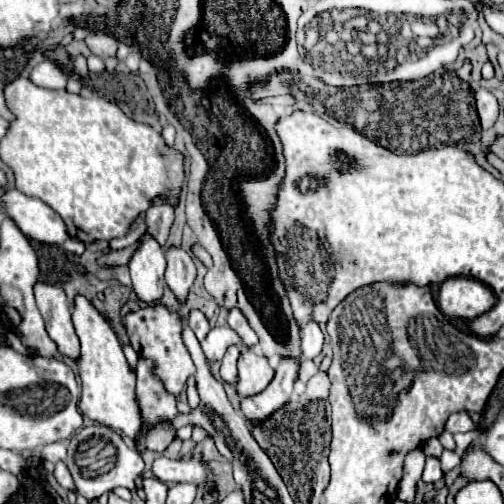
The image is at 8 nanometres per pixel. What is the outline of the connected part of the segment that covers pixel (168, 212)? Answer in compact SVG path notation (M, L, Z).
M158 195L156 199L152 199L146 211L146 225L148 225L148 233L156 237L156 241L162 247L168 241L168 229L172 221L174 221L174 209L168 205L168 199L164 199L164 195Z

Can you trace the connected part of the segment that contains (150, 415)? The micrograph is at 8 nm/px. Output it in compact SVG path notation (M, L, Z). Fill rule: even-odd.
M138 359L138 369L136 369L136 399L140 399L140 415L144 415L144 433L148 433L148 429L150 429L150 427L154 427L154 425L156 425L158 421L169 421L173 425L173 427L176 429L176 423L172 423L172 421L174 421L174 419L176 419L178 415L186 415L186 414L178 413L175 407L175 397L173 397L172 395L168 395L164 387L160 385L160 381L158 381L158 379L156 379L156 377L154 377L154 375L150 373L150 369L152 369L152 361L146 361L146 359Z

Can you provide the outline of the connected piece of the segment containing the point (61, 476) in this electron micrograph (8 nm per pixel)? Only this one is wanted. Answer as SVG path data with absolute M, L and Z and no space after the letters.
M58 461L56 467L54 467L54 479L64 487L64 489L74 489L74 481L72 481L72 475L66 467L64 461Z

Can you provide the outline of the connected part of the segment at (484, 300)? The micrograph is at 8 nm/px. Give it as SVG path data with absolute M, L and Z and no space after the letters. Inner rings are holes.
M448 277L440 283L438 305L444 315L460 321L472 321L478 315L494 307L494 291L480 283L478 279L468 277Z

